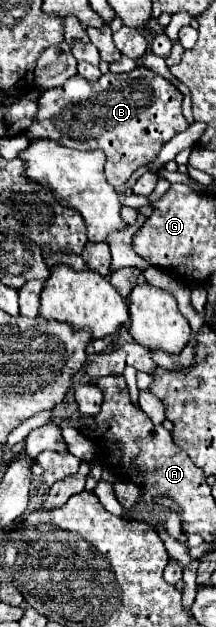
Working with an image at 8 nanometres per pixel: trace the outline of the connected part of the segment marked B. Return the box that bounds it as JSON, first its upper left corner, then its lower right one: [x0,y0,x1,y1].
[26,66,190,186]

